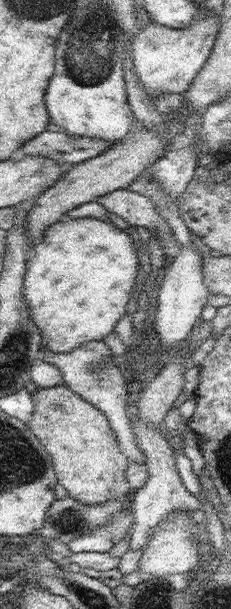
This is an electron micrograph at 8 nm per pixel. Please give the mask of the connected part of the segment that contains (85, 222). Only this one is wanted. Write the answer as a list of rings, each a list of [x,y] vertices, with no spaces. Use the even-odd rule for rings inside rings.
[[[83,218],[83,219],[61,219],[58,223],[52,224],[50,228],[46,228],[44,238],[40,244],[36,244],[32,248],[32,254],[27,258],[27,271],[24,277],[24,285],[22,285],[22,296],[29,304],[29,315],[34,320],[36,326],[40,329],[42,335],[42,348],[48,348],[50,352],[56,354],[64,354],[70,352],[74,348],[78,348],[80,344],[91,340],[102,340],[108,334],[112,333],[116,323],[122,316],[127,314],[127,306],[130,304],[132,297],[132,288],[136,283],[136,278],[139,272],[139,256],[136,254],[136,246],[130,235],[125,230],[117,228],[113,222],[106,220],[98,220],[98,218]]]

